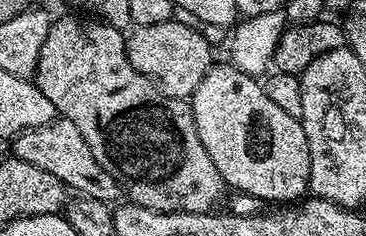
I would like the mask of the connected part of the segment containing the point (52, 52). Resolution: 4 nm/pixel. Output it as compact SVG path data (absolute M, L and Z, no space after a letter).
M66 16L57 17L51 23L41 47L35 84L52 102L55 113L61 119L72 122L85 140L94 136L92 158L96 158L96 162L100 162L100 166L116 178L124 196L139 204L139 209L147 212L211 211L214 203L223 199L228 186L212 158L208 158L208 150L204 150L200 134L196 134L196 122L189 103L168 98L153 80L133 68L128 62L126 39L121 29L98 18L89 19Z

